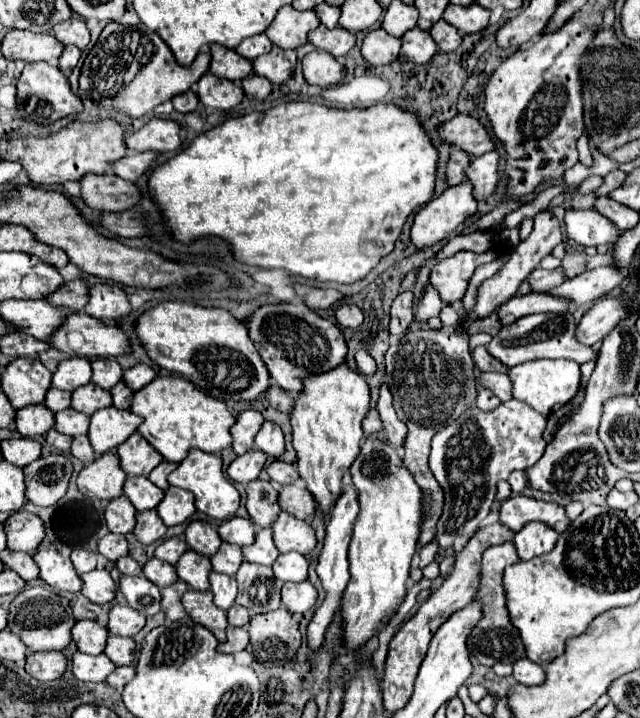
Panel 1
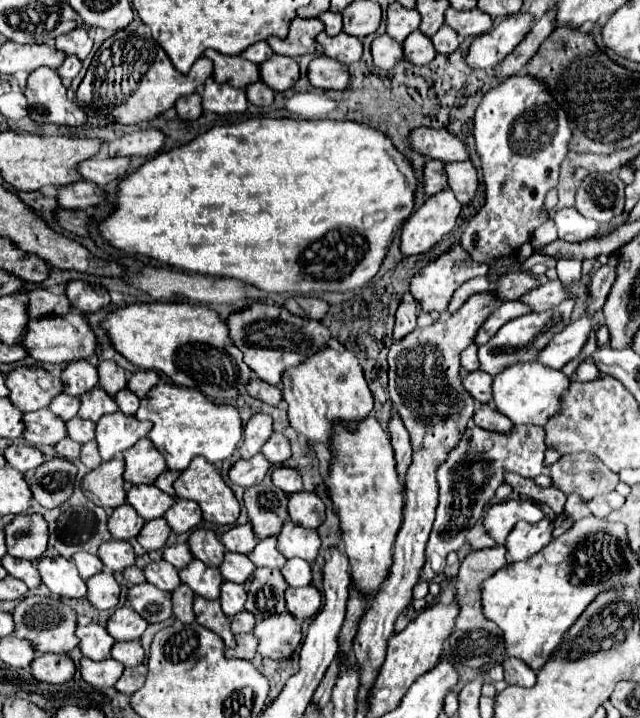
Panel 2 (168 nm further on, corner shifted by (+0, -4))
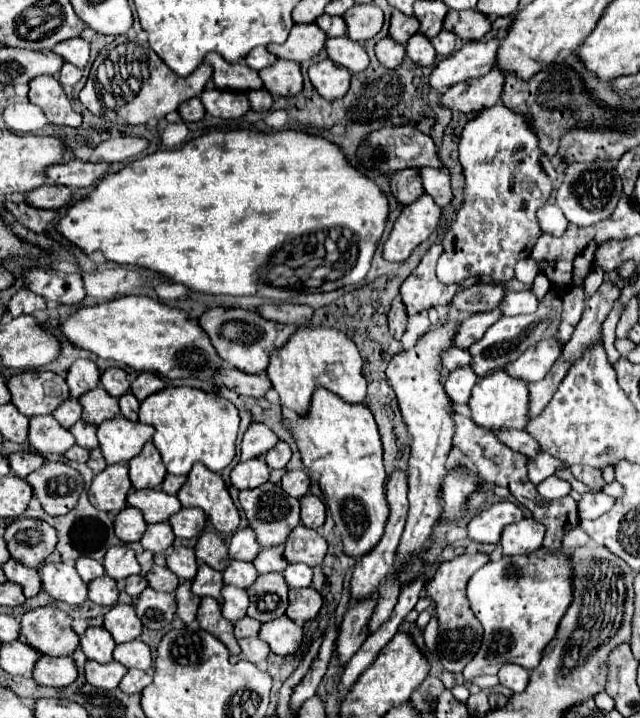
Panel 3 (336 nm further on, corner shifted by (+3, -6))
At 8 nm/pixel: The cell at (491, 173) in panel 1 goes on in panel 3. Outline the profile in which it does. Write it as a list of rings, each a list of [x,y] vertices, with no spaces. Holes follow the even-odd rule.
[[[422,168],[422,184],[426,194],[430,194],[438,206],[448,206],[452,202],[448,168]]]

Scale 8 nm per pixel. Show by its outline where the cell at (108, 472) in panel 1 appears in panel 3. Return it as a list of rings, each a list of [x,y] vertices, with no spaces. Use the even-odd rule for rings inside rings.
[[[112,464],[92,478],[88,500],[98,510],[120,512],[126,506],[126,494],[130,488],[132,484],[128,478],[128,464]]]

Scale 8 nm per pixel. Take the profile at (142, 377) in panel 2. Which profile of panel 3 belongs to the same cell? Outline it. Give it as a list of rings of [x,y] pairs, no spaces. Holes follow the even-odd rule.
[[[142,372],[136,376],[136,380],[132,382],[130,386],[130,392],[142,402],[144,398],[148,398],[150,394],[162,390],[166,384],[160,380],[158,374],[152,374],[152,372]]]

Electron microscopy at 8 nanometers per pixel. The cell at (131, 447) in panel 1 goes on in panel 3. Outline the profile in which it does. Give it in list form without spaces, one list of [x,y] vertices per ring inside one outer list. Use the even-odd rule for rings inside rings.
[[[146,442],[142,452],[128,462],[130,482],[134,488],[158,488],[166,476],[166,466],[152,442]]]

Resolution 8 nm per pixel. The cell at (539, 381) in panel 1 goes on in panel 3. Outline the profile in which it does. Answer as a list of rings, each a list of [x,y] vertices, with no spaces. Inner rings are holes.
[[[498,370],[494,374],[478,380],[478,384],[472,390],[472,398],[470,398],[468,406],[472,410],[472,420],[486,430],[498,430],[498,428],[524,430],[530,422],[528,382],[518,380],[518,378],[510,378],[504,370]]]

